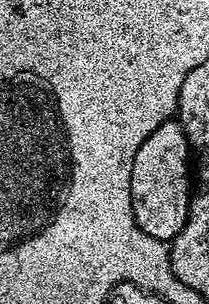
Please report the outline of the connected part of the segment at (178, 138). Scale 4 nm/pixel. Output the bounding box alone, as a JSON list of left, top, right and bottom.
[131,120,191,243]

